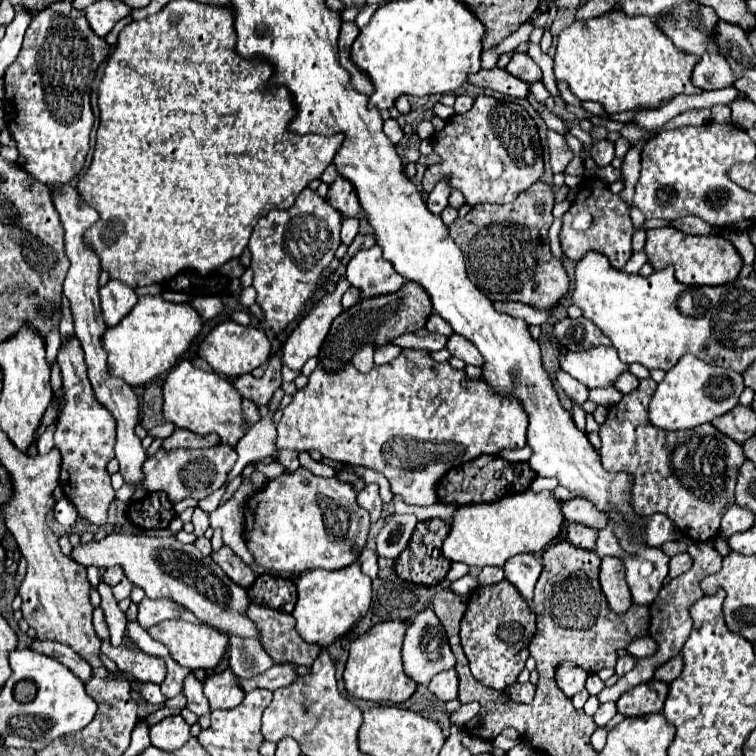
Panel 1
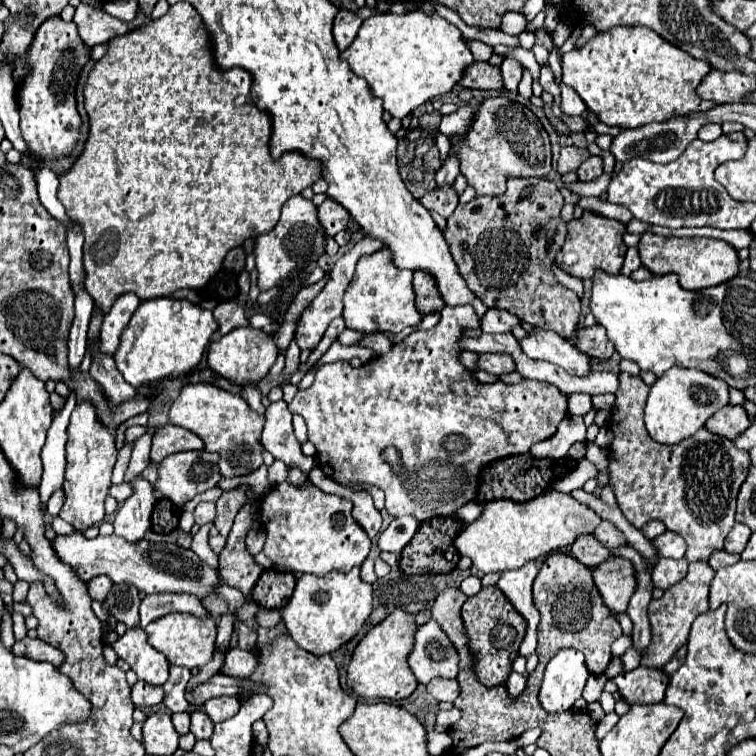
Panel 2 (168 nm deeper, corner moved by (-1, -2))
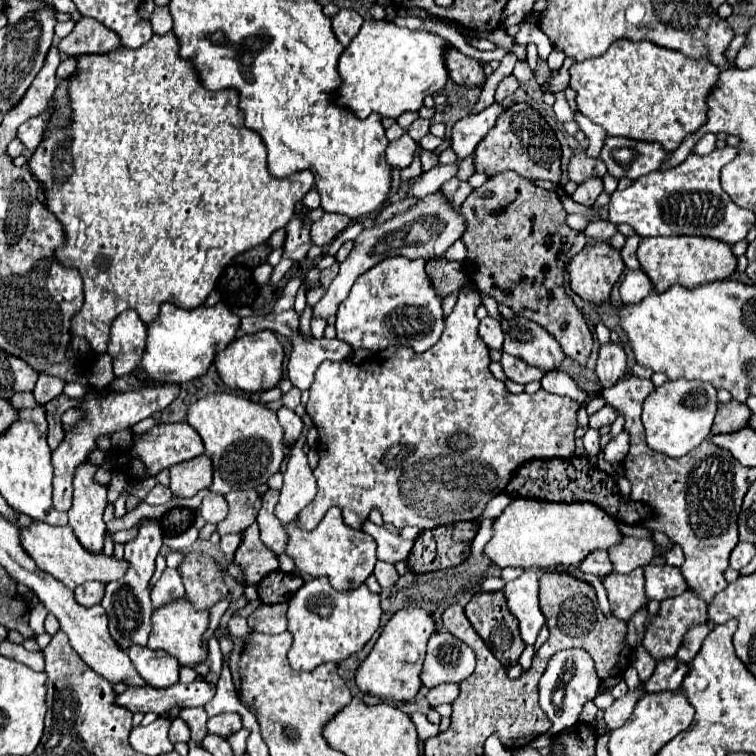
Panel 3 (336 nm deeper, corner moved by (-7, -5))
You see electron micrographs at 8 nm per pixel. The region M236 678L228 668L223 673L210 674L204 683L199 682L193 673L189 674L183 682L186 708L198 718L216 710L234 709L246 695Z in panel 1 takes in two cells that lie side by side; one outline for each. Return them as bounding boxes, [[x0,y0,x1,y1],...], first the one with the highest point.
[[204,669,245,712],[183,673,210,718]]

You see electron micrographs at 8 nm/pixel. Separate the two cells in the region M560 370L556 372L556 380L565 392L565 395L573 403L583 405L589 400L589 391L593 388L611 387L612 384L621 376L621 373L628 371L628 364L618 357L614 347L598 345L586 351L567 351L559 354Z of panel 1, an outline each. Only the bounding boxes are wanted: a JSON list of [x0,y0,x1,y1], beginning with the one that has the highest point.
[[559,345,628,388],[556,370,589,405]]

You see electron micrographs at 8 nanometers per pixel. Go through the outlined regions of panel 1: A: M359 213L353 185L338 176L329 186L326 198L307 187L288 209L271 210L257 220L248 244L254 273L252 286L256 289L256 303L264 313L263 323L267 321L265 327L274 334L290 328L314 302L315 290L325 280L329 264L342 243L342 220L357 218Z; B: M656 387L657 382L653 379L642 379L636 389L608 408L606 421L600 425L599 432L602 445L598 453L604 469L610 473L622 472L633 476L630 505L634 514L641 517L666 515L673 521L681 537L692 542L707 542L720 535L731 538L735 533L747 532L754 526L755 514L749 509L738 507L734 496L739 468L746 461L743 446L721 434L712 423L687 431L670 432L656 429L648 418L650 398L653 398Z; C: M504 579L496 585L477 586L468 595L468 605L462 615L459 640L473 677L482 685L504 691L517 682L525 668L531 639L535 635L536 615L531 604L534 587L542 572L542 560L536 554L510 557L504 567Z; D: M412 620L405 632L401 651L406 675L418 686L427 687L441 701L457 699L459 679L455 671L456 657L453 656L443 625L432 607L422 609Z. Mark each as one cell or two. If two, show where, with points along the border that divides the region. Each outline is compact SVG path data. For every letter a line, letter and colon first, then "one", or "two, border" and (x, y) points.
A: two, border (326, 198), (335, 209), (342, 219)
B: two, border (734, 504), (722, 515), (718, 531), (720, 534)
C: two, border (504, 578), (517, 591), (530, 605)
D: two, border (454, 668), (441, 670), (428, 683), (428, 686)

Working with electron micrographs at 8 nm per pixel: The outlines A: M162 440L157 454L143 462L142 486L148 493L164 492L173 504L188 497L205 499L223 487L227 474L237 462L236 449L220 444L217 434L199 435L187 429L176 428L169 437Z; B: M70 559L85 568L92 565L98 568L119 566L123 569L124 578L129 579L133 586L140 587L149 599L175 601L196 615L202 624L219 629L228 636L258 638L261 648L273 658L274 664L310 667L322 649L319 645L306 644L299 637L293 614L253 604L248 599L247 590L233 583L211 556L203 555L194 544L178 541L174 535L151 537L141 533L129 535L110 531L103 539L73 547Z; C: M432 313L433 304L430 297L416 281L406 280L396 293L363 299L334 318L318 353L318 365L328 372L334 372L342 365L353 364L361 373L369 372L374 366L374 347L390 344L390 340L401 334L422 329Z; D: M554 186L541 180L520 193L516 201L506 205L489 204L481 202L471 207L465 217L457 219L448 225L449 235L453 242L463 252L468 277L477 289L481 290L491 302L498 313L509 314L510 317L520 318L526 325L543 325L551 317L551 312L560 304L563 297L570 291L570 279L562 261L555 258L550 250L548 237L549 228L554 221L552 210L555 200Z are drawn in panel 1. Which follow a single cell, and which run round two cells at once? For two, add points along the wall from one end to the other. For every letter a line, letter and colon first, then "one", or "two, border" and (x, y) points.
A: two, border (219, 444), (210, 447), (160, 449)
B: two, border (249, 601), (243, 612), (256, 627), (258, 637)
C: two, border (374, 346), (371, 342), (361, 346), (350, 357), (351, 363)
D: two, border (494, 302), (515, 300), (528, 304), (532, 308), (545, 309), (550, 312)

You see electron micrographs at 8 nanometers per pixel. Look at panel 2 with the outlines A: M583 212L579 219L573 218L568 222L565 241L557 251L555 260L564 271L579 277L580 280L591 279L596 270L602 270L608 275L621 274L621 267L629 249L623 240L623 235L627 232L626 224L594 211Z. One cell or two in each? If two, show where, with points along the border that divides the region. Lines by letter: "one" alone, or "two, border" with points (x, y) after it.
A: one

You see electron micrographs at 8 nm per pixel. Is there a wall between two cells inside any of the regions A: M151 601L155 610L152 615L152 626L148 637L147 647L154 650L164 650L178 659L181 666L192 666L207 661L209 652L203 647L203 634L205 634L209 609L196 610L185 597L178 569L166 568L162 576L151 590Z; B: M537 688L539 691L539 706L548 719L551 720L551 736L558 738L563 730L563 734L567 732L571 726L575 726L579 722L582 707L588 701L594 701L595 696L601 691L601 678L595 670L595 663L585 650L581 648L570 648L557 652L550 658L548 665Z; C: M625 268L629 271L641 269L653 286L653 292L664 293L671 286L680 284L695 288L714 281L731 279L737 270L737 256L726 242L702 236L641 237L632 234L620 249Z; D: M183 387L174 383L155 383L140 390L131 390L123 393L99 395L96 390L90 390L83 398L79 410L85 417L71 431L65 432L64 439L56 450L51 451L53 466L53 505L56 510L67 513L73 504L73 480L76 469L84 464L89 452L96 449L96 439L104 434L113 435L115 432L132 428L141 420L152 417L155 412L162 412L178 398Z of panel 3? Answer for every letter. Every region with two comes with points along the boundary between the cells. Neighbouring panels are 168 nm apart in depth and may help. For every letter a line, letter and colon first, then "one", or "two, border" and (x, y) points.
A: two, border (185, 597), (174, 599), (155, 608)
B: one
C: two, border (641, 237), (635, 251), (636, 260), (640, 268)
D: one

